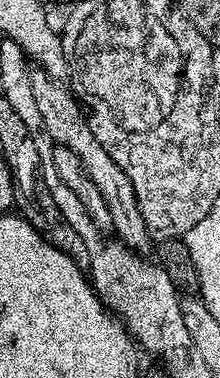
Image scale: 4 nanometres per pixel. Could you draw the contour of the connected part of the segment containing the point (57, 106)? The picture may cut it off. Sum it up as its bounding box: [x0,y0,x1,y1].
[29,68,151,256]

